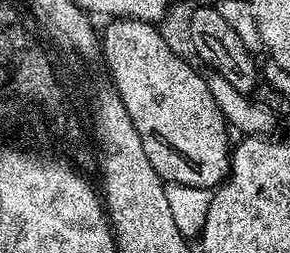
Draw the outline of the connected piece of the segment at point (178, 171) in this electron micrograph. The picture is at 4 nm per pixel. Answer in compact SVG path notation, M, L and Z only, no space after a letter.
M143 22L136 26L136 118L132 123L138 128L142 148L146 148L146 156L150 156L150 164L154 164L154 172L158 172L161 180L212 190L219 187L230 173L230 127L210 92L207 77L203 73L200 75L182 55L172 51L163 33L157 38L148 38L144 30L149 30L152 25Z

